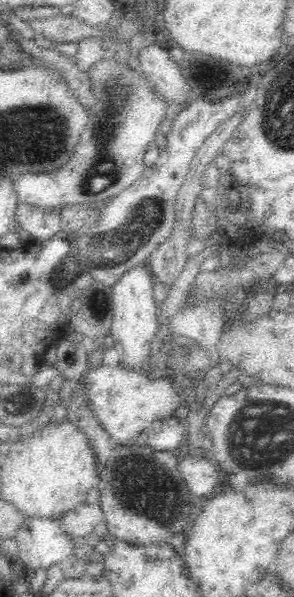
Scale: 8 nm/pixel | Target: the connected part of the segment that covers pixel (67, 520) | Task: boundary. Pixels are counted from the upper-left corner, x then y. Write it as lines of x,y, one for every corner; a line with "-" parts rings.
91,501
67,510
60,520
64,532
71,538
88,542
92,541
94,526
103,520
103,514
100,506

